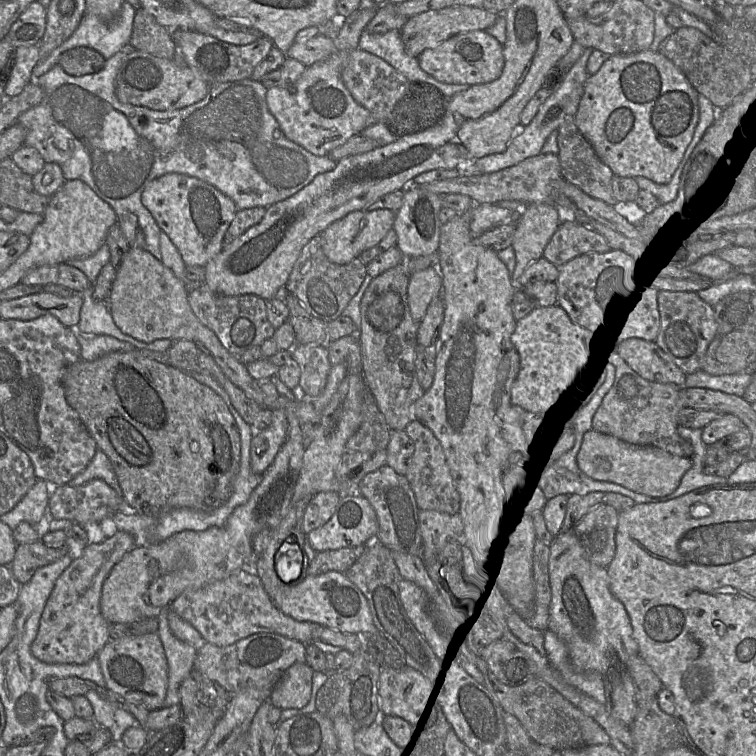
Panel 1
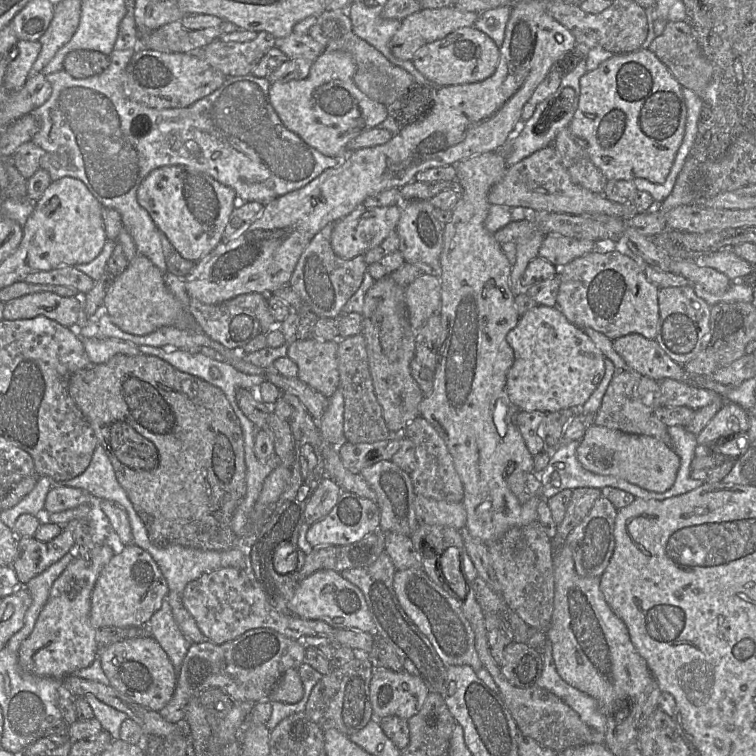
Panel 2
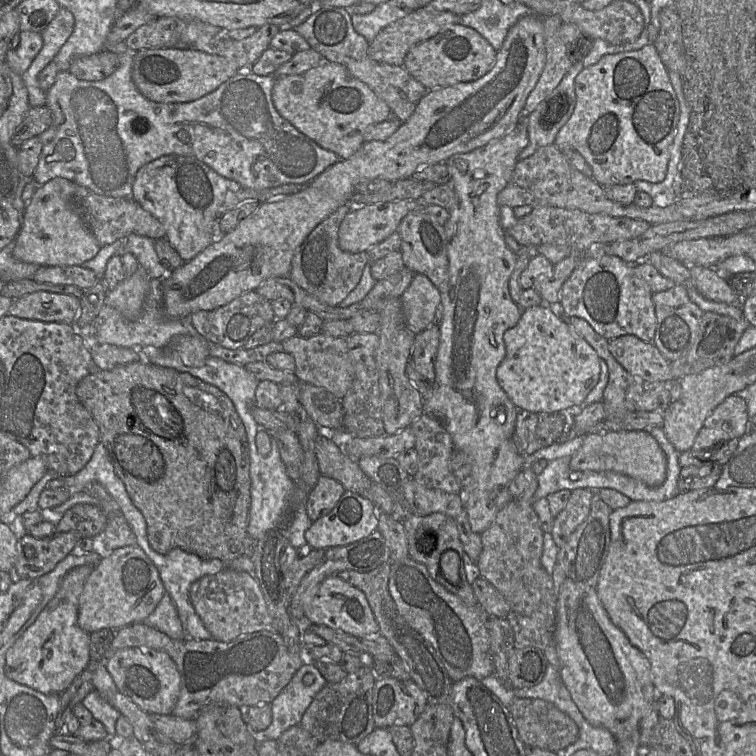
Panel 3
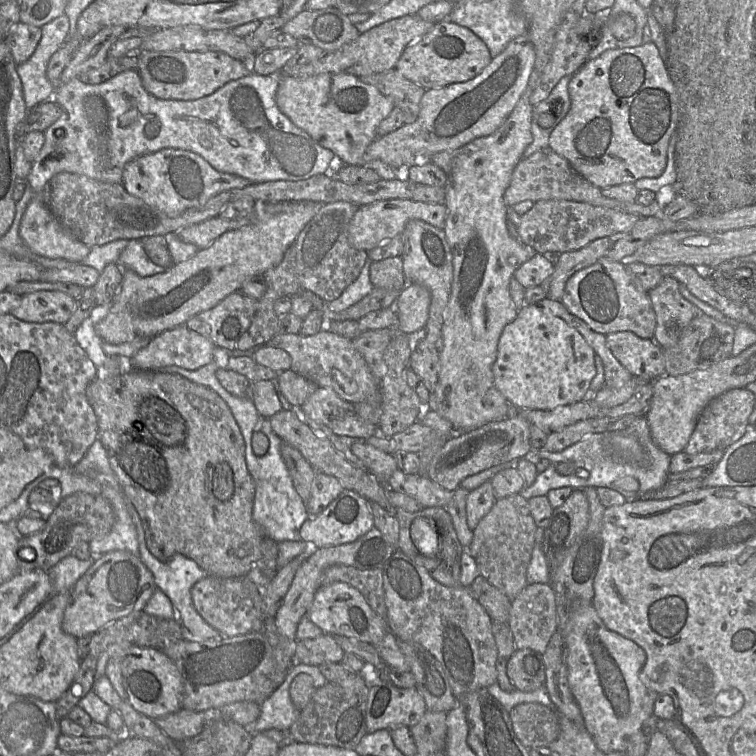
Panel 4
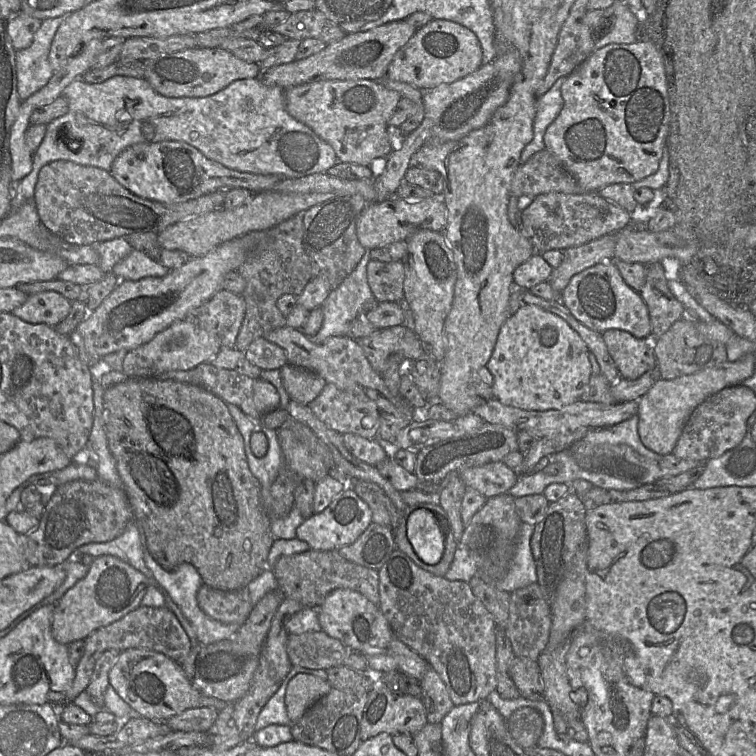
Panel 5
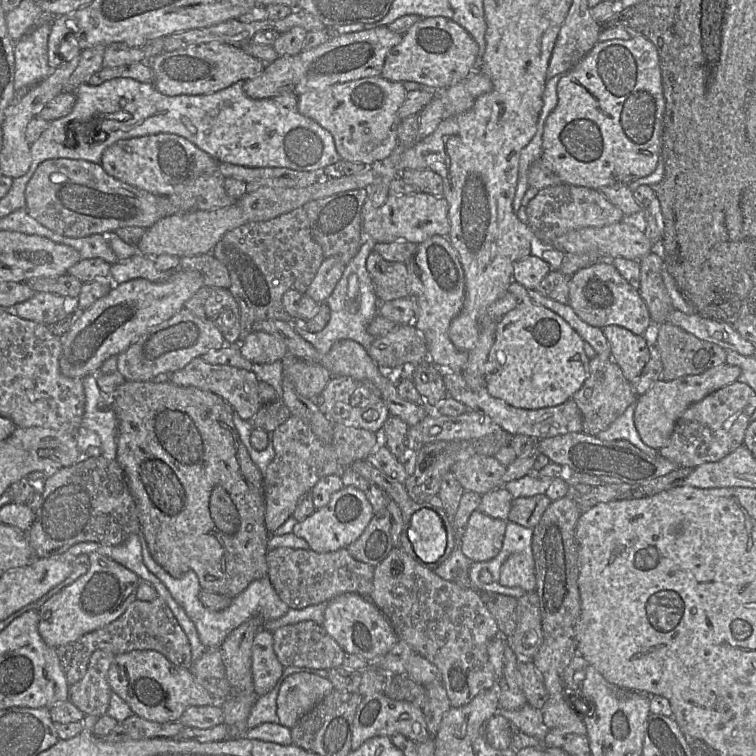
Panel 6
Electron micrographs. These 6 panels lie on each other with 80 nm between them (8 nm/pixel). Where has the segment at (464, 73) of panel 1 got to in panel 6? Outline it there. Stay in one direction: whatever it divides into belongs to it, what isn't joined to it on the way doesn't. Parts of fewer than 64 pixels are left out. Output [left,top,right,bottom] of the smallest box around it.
[381,16,478,91]

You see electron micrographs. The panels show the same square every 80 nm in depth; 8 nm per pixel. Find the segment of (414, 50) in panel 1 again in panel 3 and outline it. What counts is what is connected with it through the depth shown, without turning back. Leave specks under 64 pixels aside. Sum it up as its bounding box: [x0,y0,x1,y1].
[368,4,461,66]

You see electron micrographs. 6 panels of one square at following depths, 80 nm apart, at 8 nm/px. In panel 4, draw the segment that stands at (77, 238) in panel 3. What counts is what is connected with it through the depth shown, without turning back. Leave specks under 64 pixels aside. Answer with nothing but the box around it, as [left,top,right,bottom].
[20,194,92,263]

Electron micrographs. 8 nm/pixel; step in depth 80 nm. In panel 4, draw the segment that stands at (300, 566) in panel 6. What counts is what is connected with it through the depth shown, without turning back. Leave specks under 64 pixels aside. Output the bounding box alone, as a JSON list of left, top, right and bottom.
[320,564,387,619]

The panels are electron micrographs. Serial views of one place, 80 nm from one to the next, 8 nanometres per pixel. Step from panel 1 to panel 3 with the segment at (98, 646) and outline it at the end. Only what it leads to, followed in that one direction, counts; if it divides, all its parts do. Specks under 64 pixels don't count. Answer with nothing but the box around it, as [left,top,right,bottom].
[5,566,95,694]

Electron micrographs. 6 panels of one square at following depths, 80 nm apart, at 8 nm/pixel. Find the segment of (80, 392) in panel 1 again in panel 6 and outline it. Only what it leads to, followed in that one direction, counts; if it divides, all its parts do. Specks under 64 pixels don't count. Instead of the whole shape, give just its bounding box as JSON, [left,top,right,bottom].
[110,380,270,598]

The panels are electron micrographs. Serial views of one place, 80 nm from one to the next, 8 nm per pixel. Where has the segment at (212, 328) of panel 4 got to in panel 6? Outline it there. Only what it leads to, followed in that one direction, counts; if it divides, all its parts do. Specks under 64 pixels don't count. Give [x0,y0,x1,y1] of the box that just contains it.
[184,286,240,346]

